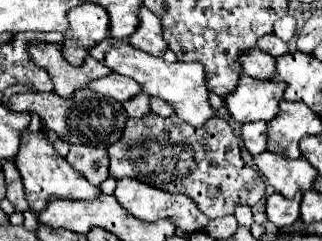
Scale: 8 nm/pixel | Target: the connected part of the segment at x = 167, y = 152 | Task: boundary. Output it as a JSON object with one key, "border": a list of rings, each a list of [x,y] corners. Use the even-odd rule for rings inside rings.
{"border":[[[146,114],[144,118],[128,120],[124,138],[108,146],[108,156],[114,180],[134,178],[164,192],[188,194],[210,220],[232,214],[238,204],[254,206],[264,198],[260,172],[244,164],[238,136],[226,120],[216,116],[198,128],[188,126],[176,114],[168,118]]]}

